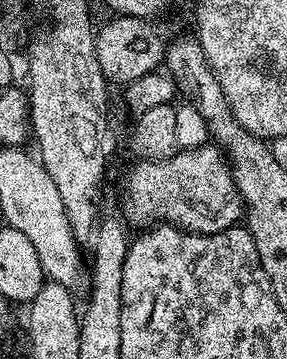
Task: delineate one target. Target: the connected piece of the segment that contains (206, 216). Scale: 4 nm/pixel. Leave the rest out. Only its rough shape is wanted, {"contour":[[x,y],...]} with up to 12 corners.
{"contour":[[211,142],[127,172],[123,212],[139,230],[198,236],[245,216]]}

